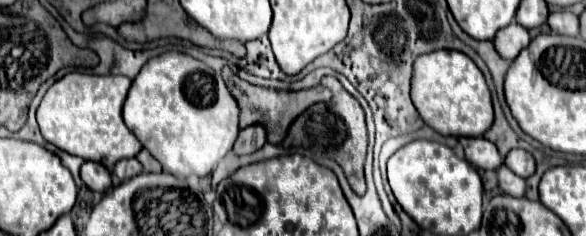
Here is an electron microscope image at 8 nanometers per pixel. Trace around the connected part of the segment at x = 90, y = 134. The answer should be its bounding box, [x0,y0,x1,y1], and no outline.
[36,74,142,168]

